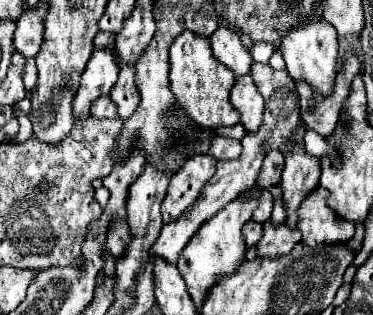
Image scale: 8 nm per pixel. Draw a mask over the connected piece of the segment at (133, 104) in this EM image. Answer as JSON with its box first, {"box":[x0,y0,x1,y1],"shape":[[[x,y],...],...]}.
{"box":[111,62,139,118],"shape":[[[121,62],[119,80],[111,90],[111,100],[117,104],[119,118],[129,118],[139,106],[139,88],[135,84],[135,66],[131,62]]]}

